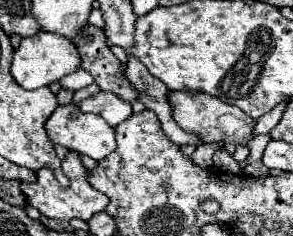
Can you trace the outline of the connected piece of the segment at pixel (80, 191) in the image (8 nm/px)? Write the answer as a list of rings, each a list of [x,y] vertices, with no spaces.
[[[69,152],[69,156],[63,160],[63,174],[69,178],[69,186],[63,188],[53,172],[49,168],[41,168],[37,172],[37,182],[35,184],[21,184],[21,190],[23,194],[27,196],[29,204],[33,208],[37,208],[43,216],[47,218],[53,218],[53,220],[73,220],[73,218],[81,218],[81,220],[89,220],[93,214],[97,212],[103,212],[105,206],[109,204],[109,198],[105,194],[101,194],[99,190],[95,190],[91,184],[89,184],[89,178],[87,178],[87,170],[83,168],[79,156],[75,152]]]

